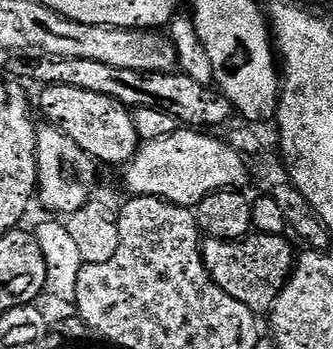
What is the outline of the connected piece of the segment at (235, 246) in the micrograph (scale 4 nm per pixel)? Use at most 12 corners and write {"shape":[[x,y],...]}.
{"shape":[[265,233],[202,245],[210,279],[268,315],[298,256]]}

